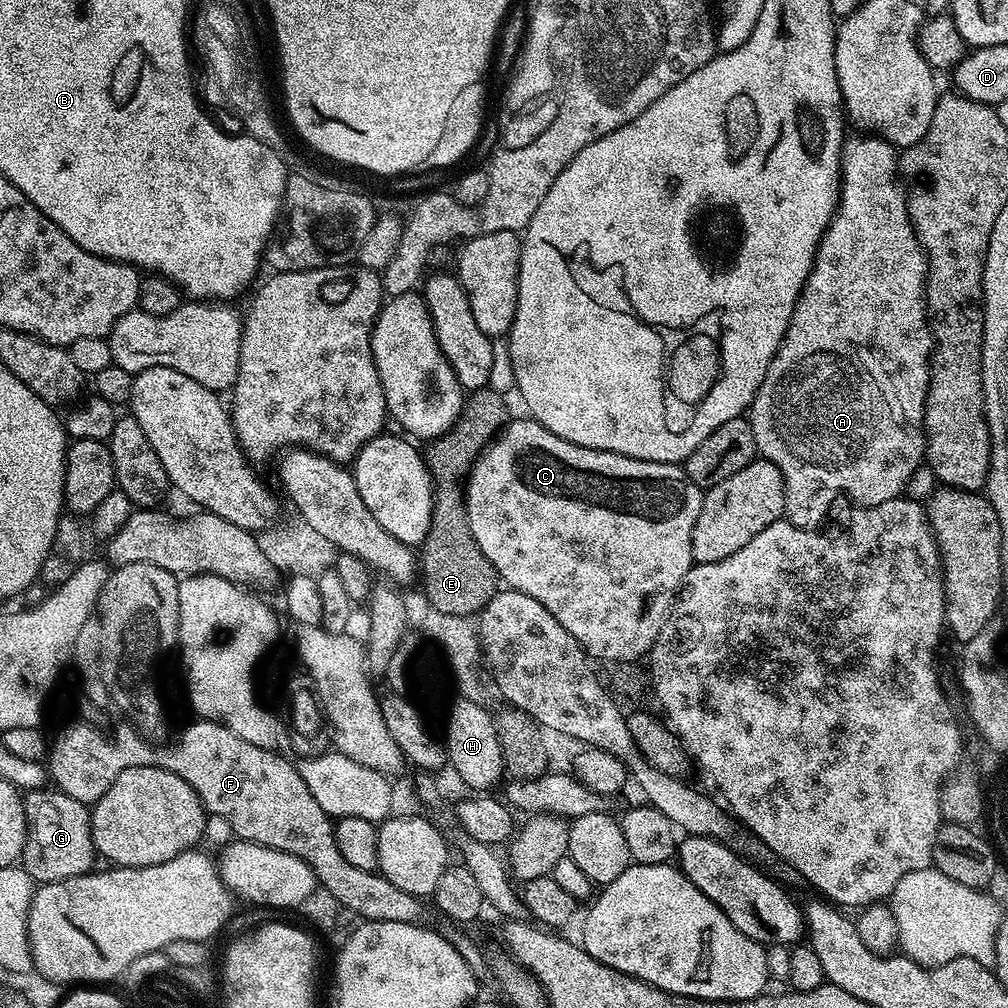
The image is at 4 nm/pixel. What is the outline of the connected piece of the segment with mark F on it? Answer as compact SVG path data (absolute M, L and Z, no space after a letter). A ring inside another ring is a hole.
M79 718L73 719L73 724L66 725L56 737L54 735L51 737L50 747L46 757L46 767L51 783L55 785L59 791L65 792L70 798L78 798L78 802L92 806L106 794L107 788L110 787L111 783L114 782L116 778L118 778L118 774L126 770L127 767L148 766L164 768L166 771L172 771L174 774L178 775L179 778L185 779L186 782L193 787L198 798L201 799L201 804L207 812L207 815L212 818L217 816L218 819L225 820L225 822L232 827L233 833L231 835L233 837L249 840L250 842L261 844L262 846L273 848L274 850L282 850L286 854L294 854L298 858L305 860L305 862L315 870L319 887L332 894L341 909L346 910L346 908L349 908L354 915L360 916L356 918L359 918L361 921L381 920L382 922L419 924L425 919L423 917L424 908L420 905L423 903L421 903L414 894L406 894L406 890L398 890L398 886L394 886L394 882L390 882L387 878L381 876L379 871L367 872L366 870L358 870L358 866L350 866L350 862L346 862L346 858L342 858L342 850L338 850L338 842L336 841L336 829L334 827L333 817L326 815L322 810L322 806L318 806L318 802L314 802L314 794L310 794L309 788L306 787L306 782L302 782L302 774L295 763L291 764L286 757L279 756L281 754L279 751L263 748L262 746L254 746L254 742L246 742L246 738L238 738L238 734L234 734L234 730L230 730L224 724L215 724L209 720L202 720L199 718L193 719L193 721L193 724L186 725L185 728L169 742L169 744L160 744L164 742L157 742L155 739L145 736L139 728L128 722L123 722L124 724L118 725L117 728L113 730L112 736L107 736L107 734L104 733L105 729L103 727L86 724Z

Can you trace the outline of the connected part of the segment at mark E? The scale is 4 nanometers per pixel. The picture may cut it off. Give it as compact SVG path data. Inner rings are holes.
M493 388L468 392L456 425L446 434L431 441L423 453L432 475L432 521L424 543L418 548L418 568L424 572L424 596L433 613L475 617L498 591L494 566L482 554L468 521L466 481L480 453L495 441L510 419L508 404Z

